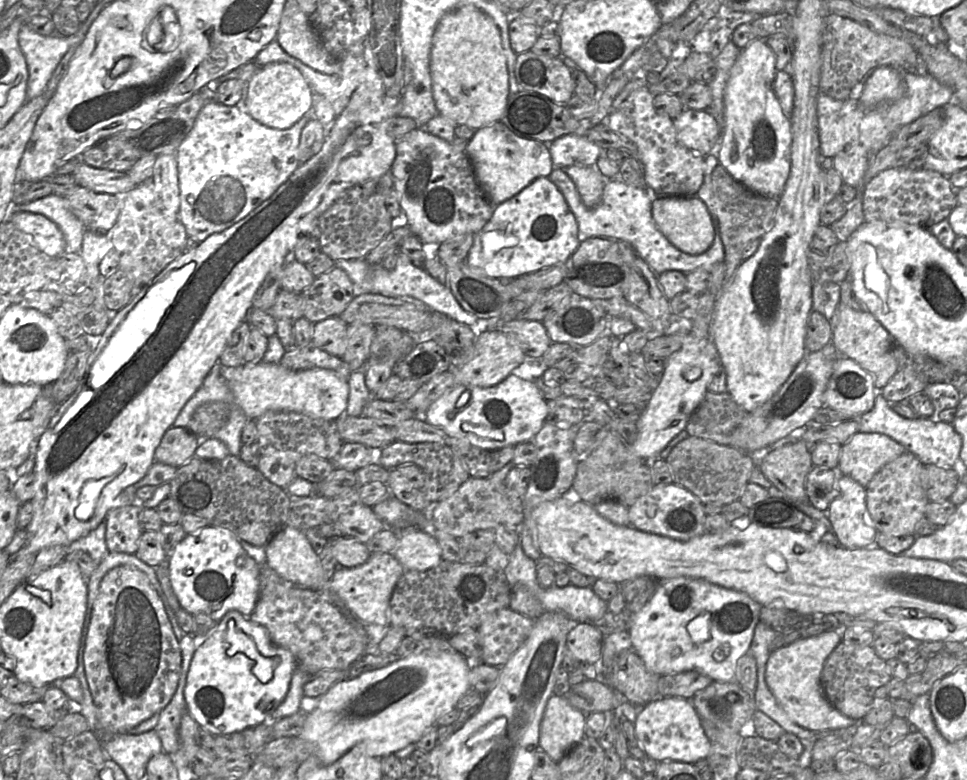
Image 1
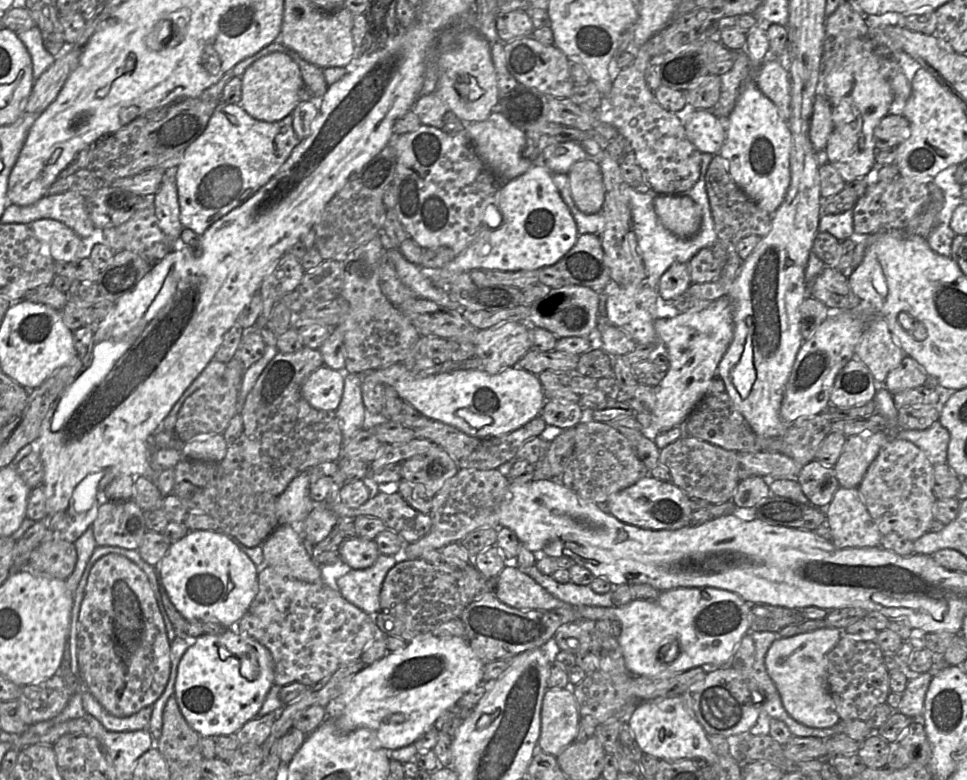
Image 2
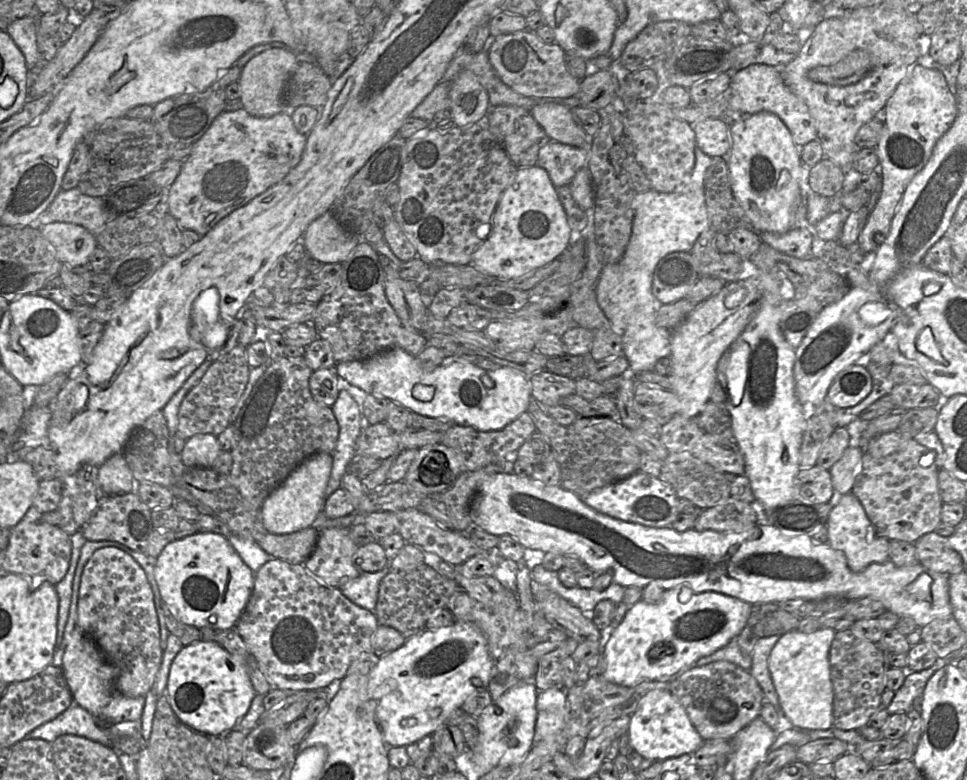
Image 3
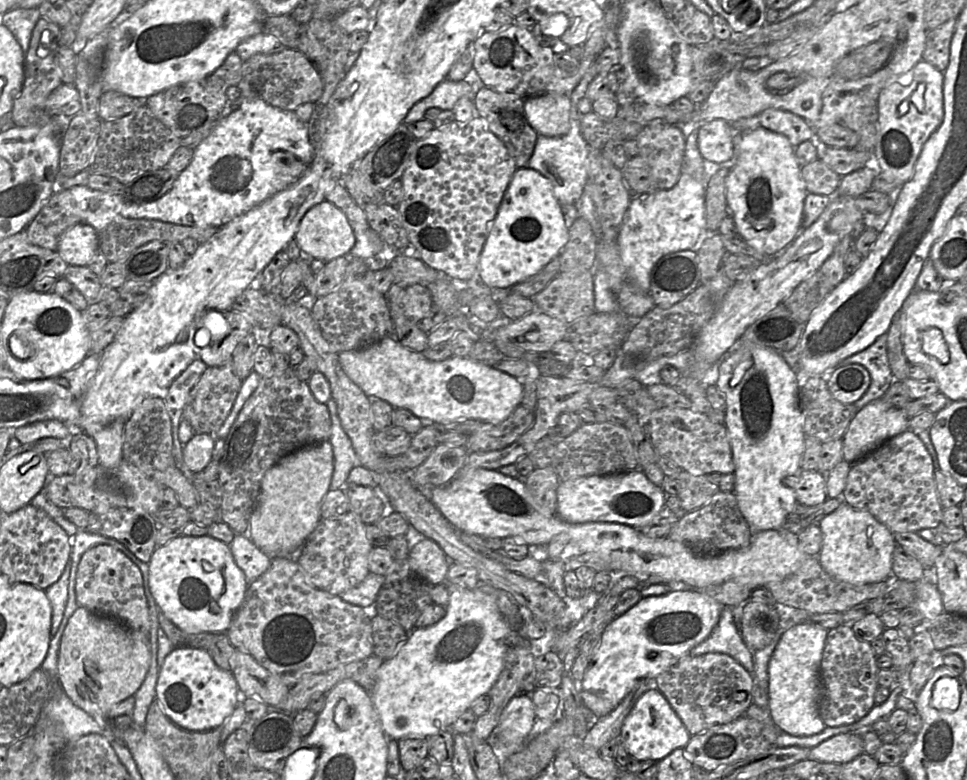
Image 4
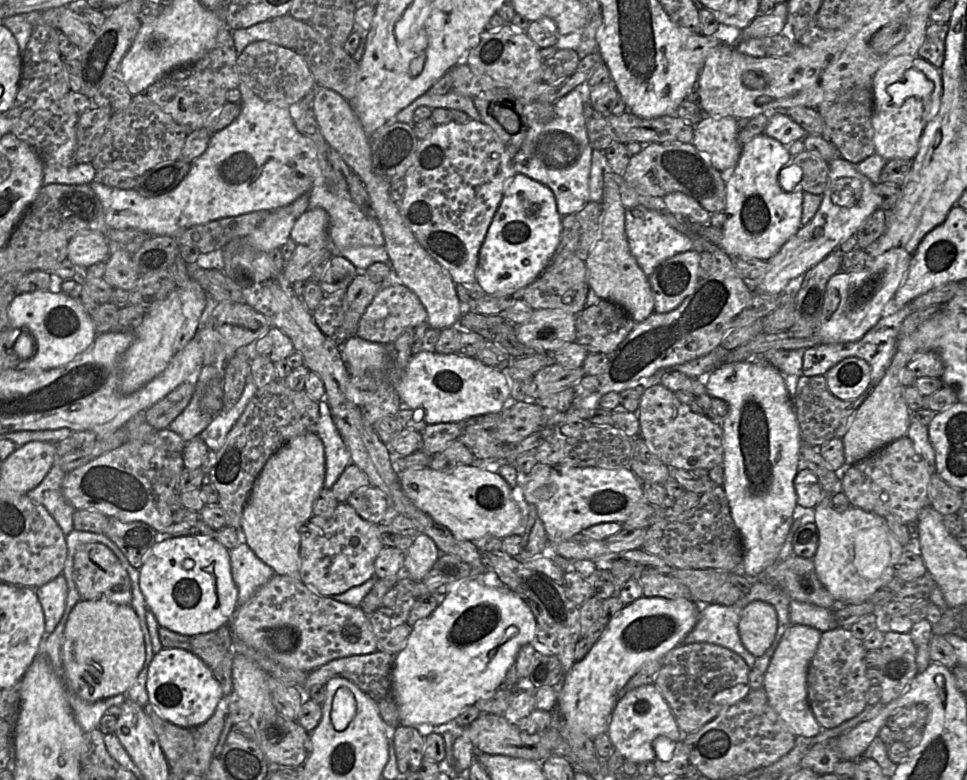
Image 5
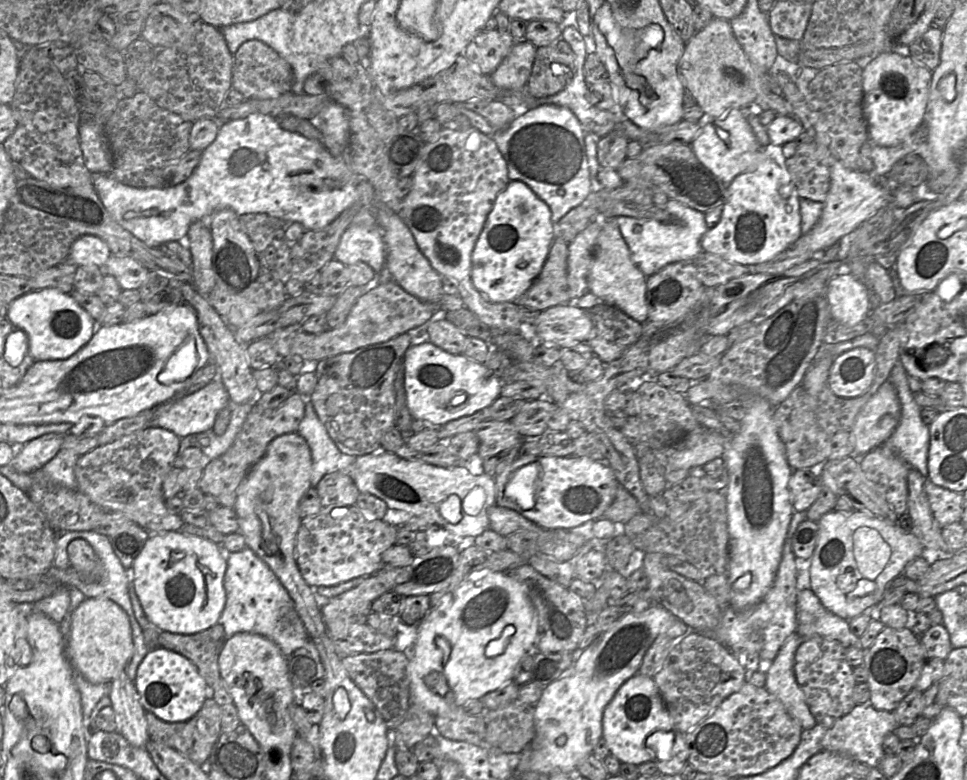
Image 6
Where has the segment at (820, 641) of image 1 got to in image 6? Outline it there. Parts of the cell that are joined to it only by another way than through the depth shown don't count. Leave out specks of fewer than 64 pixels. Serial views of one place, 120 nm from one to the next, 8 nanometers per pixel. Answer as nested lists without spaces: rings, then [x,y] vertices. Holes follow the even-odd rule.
[[[797,632],[788,637],[775,659],[765,666],[764,672],[765,688],[783,703],[788,713],[805,730],[813,728],[817,722],[794,674],[795,653],[803,640]]]

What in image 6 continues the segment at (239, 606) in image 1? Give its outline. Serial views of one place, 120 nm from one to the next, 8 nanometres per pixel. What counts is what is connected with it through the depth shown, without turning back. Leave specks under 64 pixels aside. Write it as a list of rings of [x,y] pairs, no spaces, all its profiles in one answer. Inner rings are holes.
[[[180,531],[152,533],[133,563],[133,585],[149,621],[161,631],[194,634],[218,623],[226,603],[223,577],[227,557],[222,545]]]

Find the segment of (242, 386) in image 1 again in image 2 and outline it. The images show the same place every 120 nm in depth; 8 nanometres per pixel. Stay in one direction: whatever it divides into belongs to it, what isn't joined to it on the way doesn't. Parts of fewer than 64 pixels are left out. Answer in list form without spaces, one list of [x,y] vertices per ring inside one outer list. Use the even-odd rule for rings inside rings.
[[[327,366],[312,372],[301,387],[303,398],[315,409],[335,411],[344,389],[344,374]]]

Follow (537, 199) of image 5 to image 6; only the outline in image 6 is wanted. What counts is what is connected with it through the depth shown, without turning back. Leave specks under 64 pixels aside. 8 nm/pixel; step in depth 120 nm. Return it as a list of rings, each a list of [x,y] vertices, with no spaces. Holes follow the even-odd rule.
[[[511,180],[497,195],[471,255],[471,281],[492,302],[513,302],[539,276],[553,241],[549,206],[529,186]]]

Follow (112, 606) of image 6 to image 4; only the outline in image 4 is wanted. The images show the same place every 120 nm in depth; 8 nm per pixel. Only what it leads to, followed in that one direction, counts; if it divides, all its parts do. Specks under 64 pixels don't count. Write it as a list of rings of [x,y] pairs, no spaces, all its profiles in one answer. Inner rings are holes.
[[[79,606],[70,617],[60,641],[57,682],[77,707],[103,724],[109,724],[106,721],[108,711],[135,695],[149,671],[150,663],[150,641],[146,633],[132,630],[114,618],[95,614]]]

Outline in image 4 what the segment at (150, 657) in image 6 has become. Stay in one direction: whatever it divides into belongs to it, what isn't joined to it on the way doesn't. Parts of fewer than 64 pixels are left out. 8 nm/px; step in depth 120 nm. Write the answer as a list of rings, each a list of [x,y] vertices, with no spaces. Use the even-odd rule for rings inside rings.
[[[175,647],[165,658],[156,684],[156,700],[165,715],[187,731],[221,728],[238,705],[238,685],[230,670],[217,666],[207,650]]]

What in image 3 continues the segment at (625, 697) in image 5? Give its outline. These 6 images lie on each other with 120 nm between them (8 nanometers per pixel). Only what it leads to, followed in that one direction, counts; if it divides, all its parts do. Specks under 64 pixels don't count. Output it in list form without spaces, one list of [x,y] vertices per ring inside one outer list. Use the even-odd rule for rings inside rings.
[[[652,690],[641,699],[630,716],[627,733],[634,751],[644,759],[658,761],[693,754],[704,742],[683,706],[668,690]]]

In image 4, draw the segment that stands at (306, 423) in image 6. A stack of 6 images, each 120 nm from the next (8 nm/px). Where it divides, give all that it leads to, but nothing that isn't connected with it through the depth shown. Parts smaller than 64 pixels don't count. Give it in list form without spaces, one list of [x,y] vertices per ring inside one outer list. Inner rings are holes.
[[[330,399],[327,408],[331,417],[331,435],[329,441],[333,448],[334,470],[330,483],[330,489],[342,488],[347,481],[351,469],[360,465],[356,457],[351,439],[345,433],[337,413],[337,404]]]

